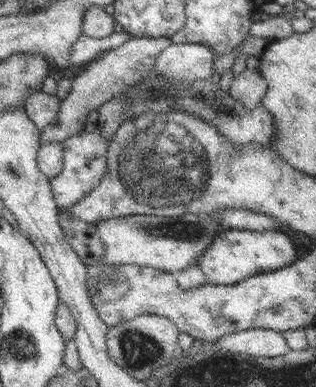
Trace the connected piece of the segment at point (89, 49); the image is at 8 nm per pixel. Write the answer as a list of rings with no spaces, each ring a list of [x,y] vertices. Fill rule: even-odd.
[[[114,31],[110,36],[99,39],[89,37],[83,33],[72,47],[71,58],[69,58],[71,64],[69,65],[89,64],[95,60],[96,57],[99,58],[101,53],[108,52],[112,48],[124,45],[128,38],[131,37],[133,37],[131,34],[124,31],[120,33]]]

